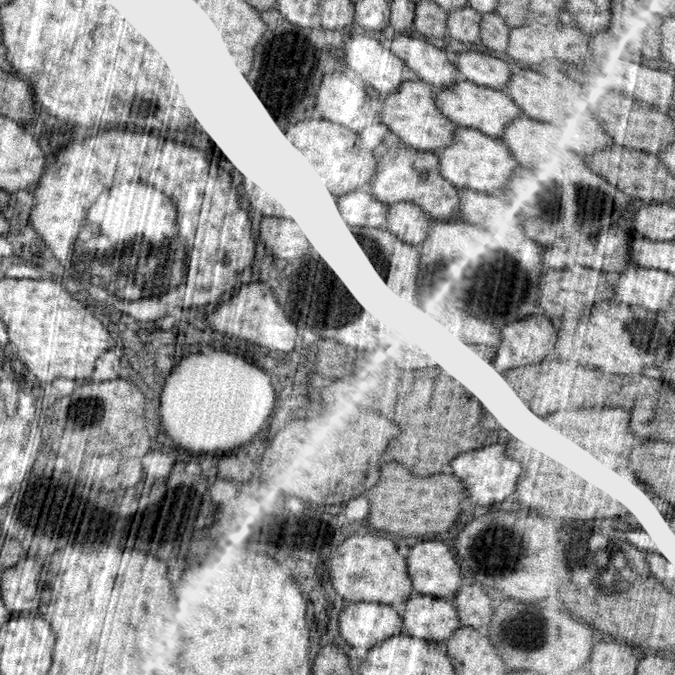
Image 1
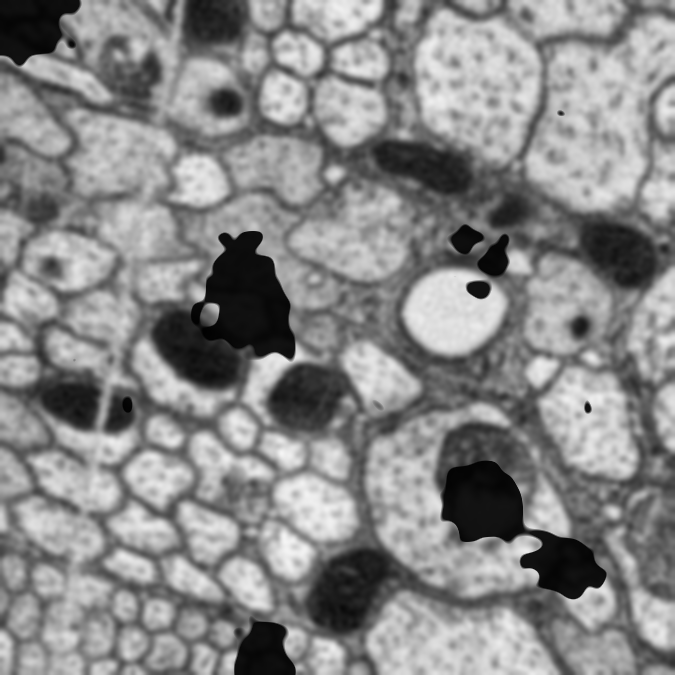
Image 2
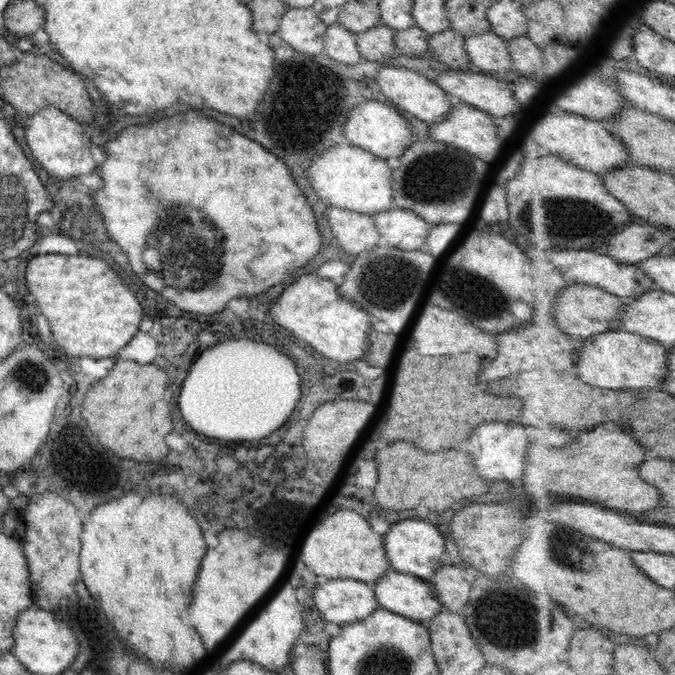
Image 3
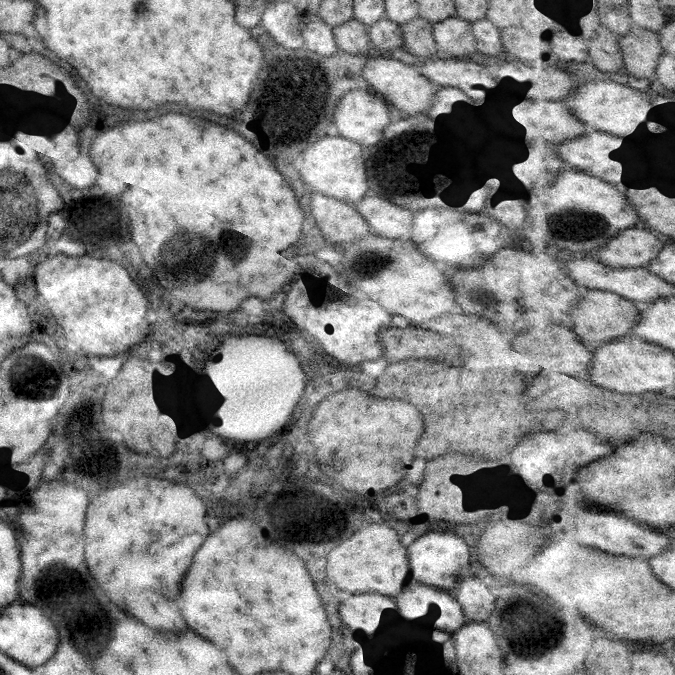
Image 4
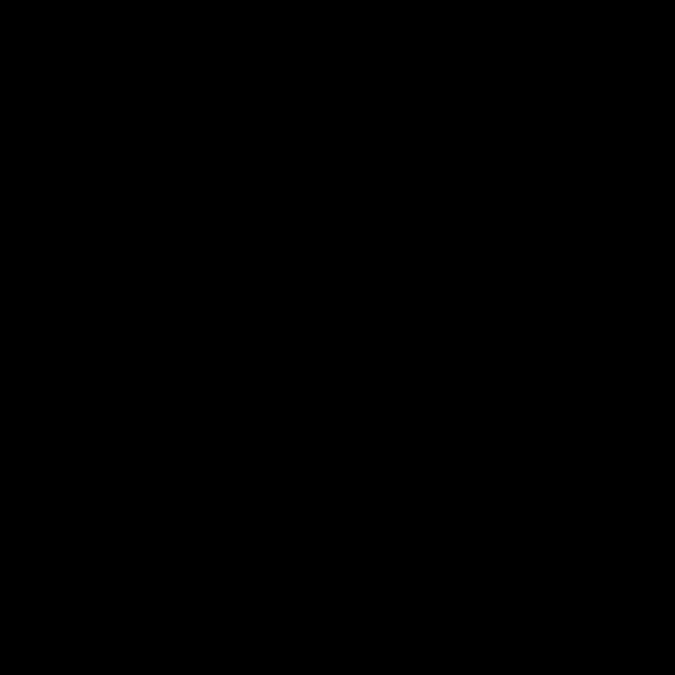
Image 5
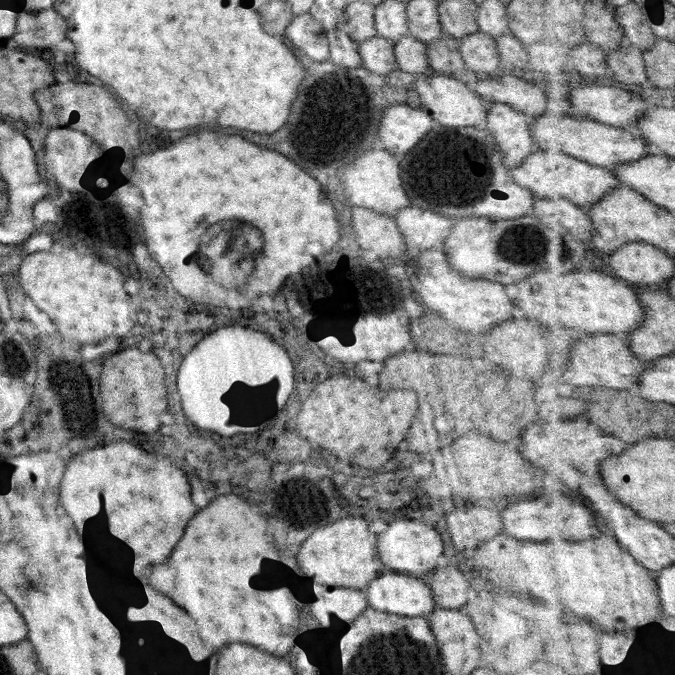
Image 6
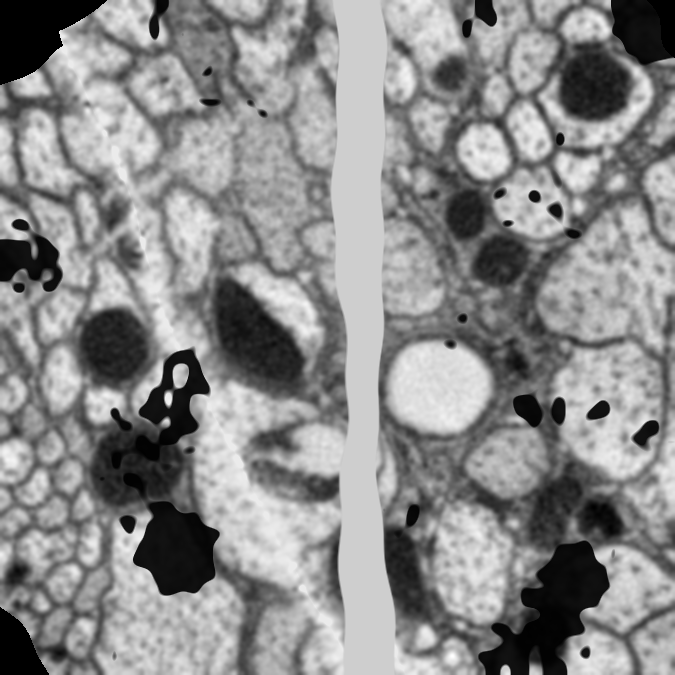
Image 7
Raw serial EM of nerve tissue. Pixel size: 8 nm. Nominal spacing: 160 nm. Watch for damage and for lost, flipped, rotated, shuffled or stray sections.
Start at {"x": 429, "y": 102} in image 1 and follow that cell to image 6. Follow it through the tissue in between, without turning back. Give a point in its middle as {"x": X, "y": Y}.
{"x": 511, "y": 133}

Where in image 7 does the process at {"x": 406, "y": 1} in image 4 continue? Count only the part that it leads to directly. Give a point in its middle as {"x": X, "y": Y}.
{"x": 11, "y": 460}

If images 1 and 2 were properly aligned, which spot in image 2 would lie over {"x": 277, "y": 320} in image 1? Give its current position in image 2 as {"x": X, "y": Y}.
{"x": 376, "y": 380}

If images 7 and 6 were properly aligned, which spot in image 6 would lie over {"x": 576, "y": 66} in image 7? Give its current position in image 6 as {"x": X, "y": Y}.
{"x": 415, "y": 673}

